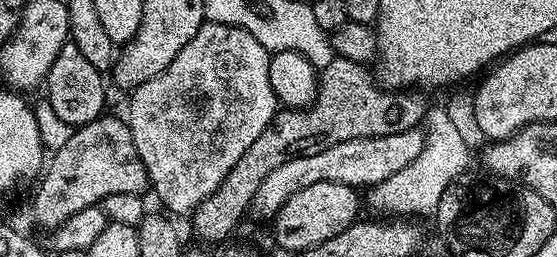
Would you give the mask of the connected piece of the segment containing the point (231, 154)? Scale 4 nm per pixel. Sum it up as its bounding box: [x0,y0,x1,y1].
[126,21,278,215]

